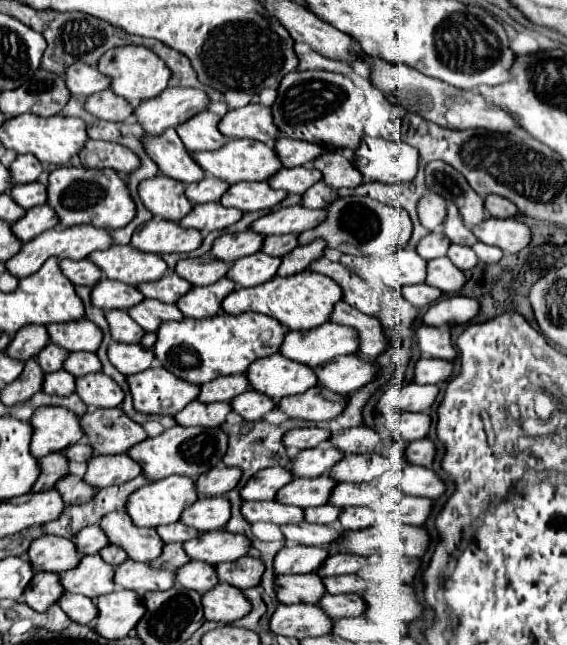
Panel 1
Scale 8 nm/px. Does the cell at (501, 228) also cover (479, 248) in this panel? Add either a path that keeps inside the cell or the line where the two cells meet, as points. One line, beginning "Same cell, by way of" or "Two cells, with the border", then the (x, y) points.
Two cells, with the border (478, 241), (486, 243), (486, 245), (493, 245), (499, 247), (505, 254)

